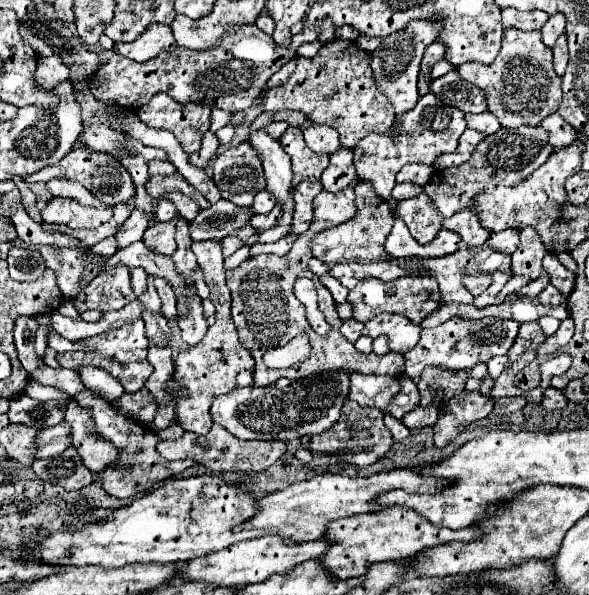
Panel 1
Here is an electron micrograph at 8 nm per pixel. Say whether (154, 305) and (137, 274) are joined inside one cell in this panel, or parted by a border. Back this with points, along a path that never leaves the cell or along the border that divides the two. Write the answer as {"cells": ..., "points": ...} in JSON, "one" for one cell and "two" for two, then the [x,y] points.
{"cells":"two","points":[[138,298],[140,297],[140,295],[143,295],[147,291],[147,282],[149,281],[149,276]]}

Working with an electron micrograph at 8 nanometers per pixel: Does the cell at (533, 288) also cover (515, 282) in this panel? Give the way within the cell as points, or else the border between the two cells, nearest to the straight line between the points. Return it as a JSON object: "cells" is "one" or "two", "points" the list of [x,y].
{"cells":"two","points":[[507,300],[507,298],[511,294],[516,294],[520,289],[522,289],[522,287],[525,287],[528,283],[531,283],[531,281]]}

